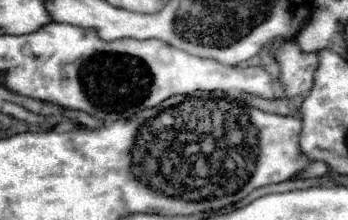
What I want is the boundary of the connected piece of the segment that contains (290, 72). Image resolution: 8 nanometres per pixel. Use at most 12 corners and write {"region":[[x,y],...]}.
{"region":[[294,40],[276,52],[284,96],[312,88],[316,54],[304,56]]}

